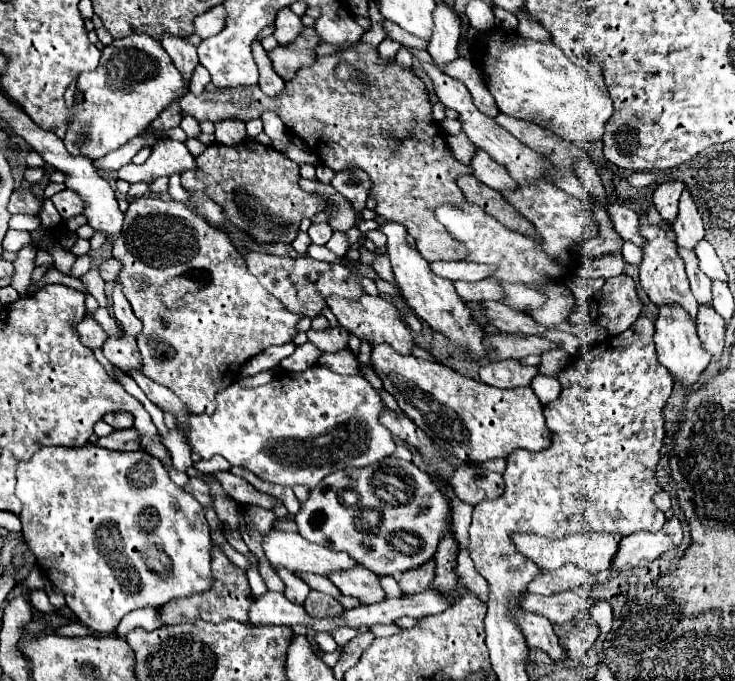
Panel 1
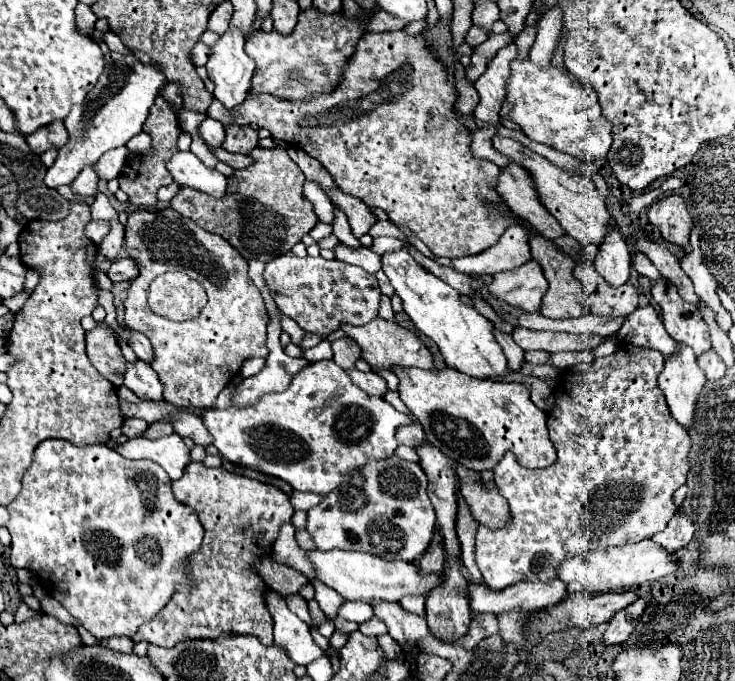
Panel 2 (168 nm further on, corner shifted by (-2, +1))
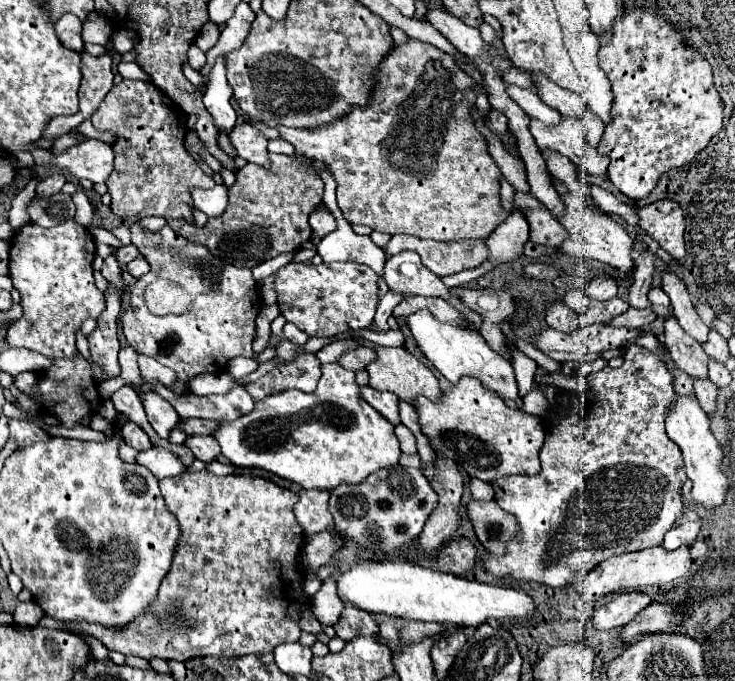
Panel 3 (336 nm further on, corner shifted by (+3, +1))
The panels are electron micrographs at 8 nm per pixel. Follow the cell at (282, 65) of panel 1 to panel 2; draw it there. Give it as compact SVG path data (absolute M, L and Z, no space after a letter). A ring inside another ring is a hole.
M310 7L308 11L300 11L298 15L298 25L294 27L294 31L290 35L280 35L276 29L272 29L270 33L266 31L258 31L254 35L250 35L246 39L246 55L250 59L254 59L256 69L252 75L252 87L250 87L250 95L274 95L286 101L308 101L310 97L318 95L318 93L330 93L338 87L338 83L342 81L342 67L346 65L346 61L354 55L356 51L356 43L358 39L366 33L366 23L370 21L372 11L362 9L362 13L358 17L346 17L344 11L338 13L322 13L316 7Z

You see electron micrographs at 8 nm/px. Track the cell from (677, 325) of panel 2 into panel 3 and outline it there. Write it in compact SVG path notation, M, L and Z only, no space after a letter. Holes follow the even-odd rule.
M673 313L665 317L665 347L671 351L671 357L679 369L691 377L707 377L707 353L703 353L699 341L681 329L679 319Z

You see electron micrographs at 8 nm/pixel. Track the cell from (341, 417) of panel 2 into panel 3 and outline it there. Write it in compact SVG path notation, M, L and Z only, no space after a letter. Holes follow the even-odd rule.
M337 363L321 365L321 379L313 393L303 393L299 389L287 389L275 395L265 397L255 403L255 409L245 417L235 421L221 421L215 429L213 437L217 439L221 453L237 467L259 467L263 471L275 473L287 481L293 481L305 489L323 489L331 491L339 483L361 483L371 473L391 467L399 461L401 449L399 441L393 433L393 425L367 401L363 401L359 393L359 385L355 383L355 373L343 369Z

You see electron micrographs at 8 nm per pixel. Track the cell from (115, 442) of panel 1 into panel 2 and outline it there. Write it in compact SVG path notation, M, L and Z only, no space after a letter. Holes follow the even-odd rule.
M168 421L152 423L152 425L146 429L146 437L150 437L150 439L156 439L156 437L162 437L162 435L168 435L168 433L174 433L174 427L172 427Z

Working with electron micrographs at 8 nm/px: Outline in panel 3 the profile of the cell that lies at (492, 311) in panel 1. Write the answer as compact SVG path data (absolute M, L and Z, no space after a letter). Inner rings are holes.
M627 309L623 315L613 317L611 321L607 321L607 325L611 327L645 327L655 319L655 311L653 309Z

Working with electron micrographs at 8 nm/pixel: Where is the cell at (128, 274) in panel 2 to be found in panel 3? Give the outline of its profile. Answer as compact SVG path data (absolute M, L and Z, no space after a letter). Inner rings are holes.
M137 257L137 259L133 259L133 261L127 265L127 271L137 279L137 277L149 273L149 263L147 263L143 257Z

